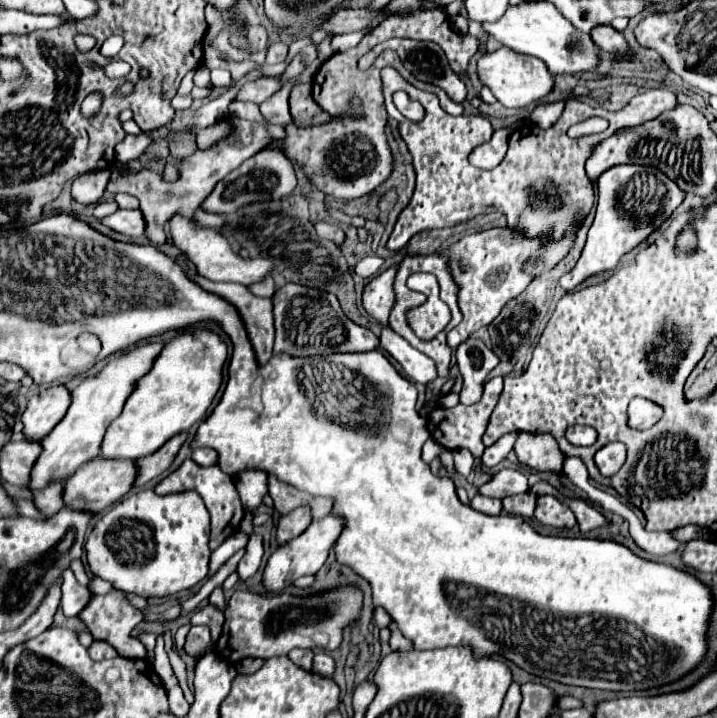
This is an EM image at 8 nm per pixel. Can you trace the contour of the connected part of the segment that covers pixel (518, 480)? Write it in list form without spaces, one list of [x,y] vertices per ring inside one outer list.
[[[505,468],[501,472],[497,472],[487,484],[483,484],[477,492],[481,496],[491,496],[491,498],[505,498],[511,494],[521,494],[527,492],[527,476],[519,470],[513,468]]]

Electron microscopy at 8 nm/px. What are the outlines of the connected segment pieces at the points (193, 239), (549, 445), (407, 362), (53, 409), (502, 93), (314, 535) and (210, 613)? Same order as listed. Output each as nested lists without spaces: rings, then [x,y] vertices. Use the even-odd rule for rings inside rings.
[[[173,216],[169,220],[169,226],[171,226],[171,238],[173,238],[173,244],[187,254],[189,262],[197,268],[197,272],[213,282],[239,282],[239,284],[253,284],[253,282],[259,282],[267,272],[271,272],[271,262],[261,258],[244,258],[239,254],[235,254],[231,250],[231,244],[227,242],[227,238],[213,230],[213,228],[203,228],[197,224],[197,220],[191,216]]]
[[[522,433],[515,444],[519,462],[539,472],[559,472],[563,468],[563,452],[548,433]]]
[[[385,326],[381,330],[381,348],[387,350],[403,368],[403,372],[419,384],[427,384],[431,380],[437,378],[435,372],[435,364],[429,356],[425,356],[423,352],[419,352],[417,348],[413,348],[401,334],[397,334],[391,326]]]
[[[53,386],[41,394],[31,396],[27,410],[23,412],[23,434],[27,442],[43,440],[65,416],[69,408],[69,390],[63,386]]]
[[[499,48],[495,52],[485,52],[477,60],[477,76],[481,84],[485,84],[493,96],[507,108],[521,108],[535,100],[541,100],[553,88],[553,74],[545,68],[545,62],[535,56],[517,54],[511,48]]]
[[[333,514],[325,516],[323,520],[311,522],[311,526],[301,536],[297,536],[297,540],[289,540],[287,544],[279,546],[271,554],[271,558],[263,570],[263,586],[269,592],[277,594],[277,592],[283,592],[285,588],[289,588],[297,578],[307,576],[307,574],[315,574],[325,564],[331,546],[335,544],[337,536],[341,534],[341,528],[343,528],[343,520],[333,516]]]
[[[207,604],[203,606],[201,610],[193,612],[193,615],[190,619],[191,625],[207,625],[211,628],[211,636],[213,636],[213,643],[207,648],[207,652],[215,650],[215,640],[221,632],[221,624],[223,624],[223,610],[213,606],[213,604]]]

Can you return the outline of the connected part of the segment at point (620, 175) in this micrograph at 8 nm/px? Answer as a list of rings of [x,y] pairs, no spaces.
[[[613,166],[609,168],[607,172],[603,172],[597,180],[597,190],[599,190],[599,200],[597,200],[597,214],[595,214],[595,220],[589,228],[589,234],[587,234],[587,244],[581,252],[581,258],[579,262],[575,264],[575,268],[561,276],[559,278],[559,284],[563,290],[575,290],[579,284],[583,284],[587,278],[603,272],[603,270],[615,270],[617,268],[617,262],[627,254],[631,252],[633,248],[637,248],[649,234],[654,232],[661,224],[666,220],[675,209],[685,200],[685,192],[671,180],[665,182],[665,188],[667,188],[667,194],[665,194],[665,208],[663,208],[663,214],[653,218],[651,222],[645,222],[645,224],[633,224],[631,222],[631,216],[629,214],[623,214],[623,208],[619,204],[619,194],[625,190],[627,182],[637,174],[637,172],[645,172],[645,166]]]

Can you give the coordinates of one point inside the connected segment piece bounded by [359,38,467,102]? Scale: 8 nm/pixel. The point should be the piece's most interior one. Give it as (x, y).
(426, 60)

